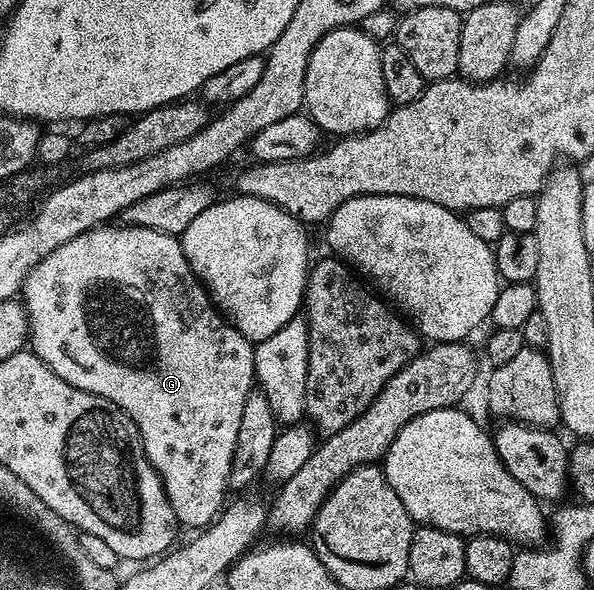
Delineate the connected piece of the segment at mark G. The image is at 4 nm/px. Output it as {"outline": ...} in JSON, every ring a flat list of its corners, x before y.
{"outline":[[105,224,95,226,92,230,86,230,74,236,70,240,66,240,66,244,62,244,58,248,54,248,54,252,50,252,50,256,46,256,42,261,28,273,24,285,22,287,22,303,28,313,28,341,33,354,37,354,44,363,46,363,58,376,62,376,62,380,66,380,66,384,74,384,74,388,78,388,82,392,90,392,94,396,102,396,106,400,110,400,110,404,118,404,118,408,122,408,122,412,126,412,126,416,130,416,130,420,136,426,136,431,140,433,140,449,143,450,145,458,150,460,150,464,160,473,160,479,164,485,166,496,170,500,170,508,174,508,176,521,181,527,193,526,193,531,199,532,206,526,211,526,217,518,220,517,225,505,226,499,230,494,228,485,228,477,230,476,230,468,234,460,234,448,238,444,238,430,242,428,242,408,246,405,246,396,254,389,256,373,254,372,254,346,248,341,246,336,242,336,242,332,238,332,231,322,225,320,220,311,208,297,208,291,204,289,201,281,190,268,190,264,186,260,184,250,180,246,180,239,177,235,167,234,161,230,154,228,142,228,141,226,130,226,127,224]]}

